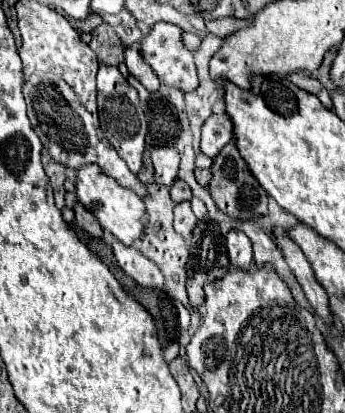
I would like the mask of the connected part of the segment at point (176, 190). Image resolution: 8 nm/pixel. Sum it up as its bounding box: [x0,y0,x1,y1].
[171,178,191,204]

